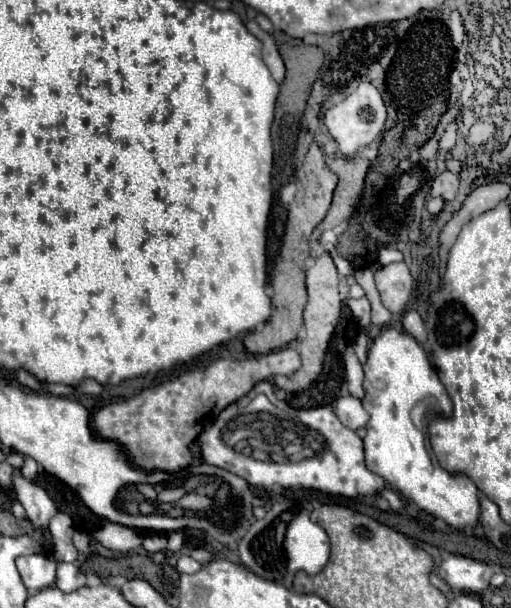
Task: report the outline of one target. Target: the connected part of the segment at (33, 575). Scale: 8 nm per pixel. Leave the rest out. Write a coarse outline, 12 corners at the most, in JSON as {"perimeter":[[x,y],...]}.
{"perimeter":[[49,554],[17,558],[29,592],[53,586],[57,562]]}

